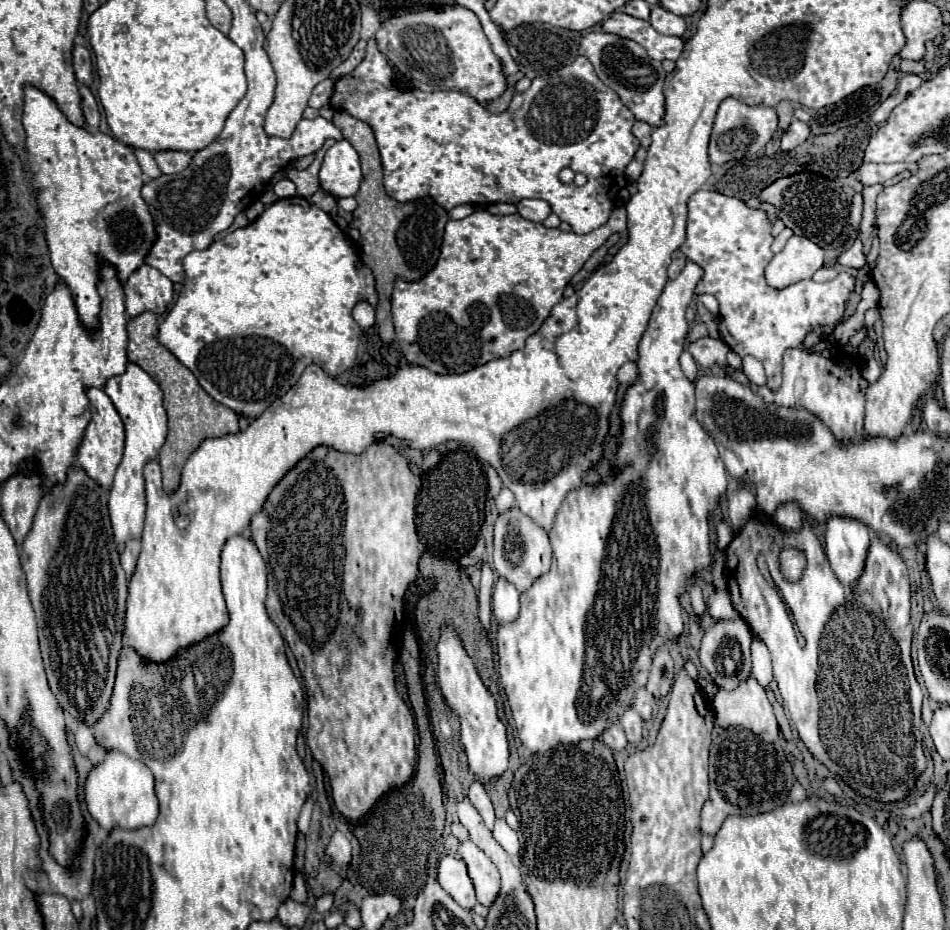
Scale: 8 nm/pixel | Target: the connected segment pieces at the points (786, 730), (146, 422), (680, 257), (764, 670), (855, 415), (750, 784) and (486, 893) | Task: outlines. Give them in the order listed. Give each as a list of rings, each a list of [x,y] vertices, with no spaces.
[[[775,705],[775,717],[777,717],[777,723],[779,723],[779,729],[781,729],[783,737],[785,737],[785,739],[793,739],[793,735],[791,735],[791,727],[789,727],[789,721],[787,721],[787,717],[785,717],[781,705]]]
[[[127,363],[127,369],[123,375],[111,377],[103,391],[113,401],[117,413],[123,419],[125,425],[125,453],[123,461],[115,473],[115,481],[111,485],[111,525],[117,541],[117,549],[123,551],[127,539],[139,539],[143,531],[145,521],[145,479],[143,479],[143,467],[149,461],[155,461],[159,455],[159,449],[165,443],[167,437],[167,413],[163,409],[163,393],[159,385],[137,365]]]
[[[681,251],[673,253],[673,261],[669,265],[669,279],[675,279],[677,273],[681,273],[681,269],[685,267],[685,261],[687,261],[687,257]]]
[[[753,637],[751,645],[751,659],[753,659],[753,671],[751,675],[757,679],[761,687],[769,687],[773,681],[773,671],[771,671],[771,657],[763,641]]]
[[[789,349],[783,359],[783,383],[777,391],[771,391],[767,387],[755,387],[751,389],[763,397],[767,403],[791,407],[791,409],[809,409],[815,413],[823,425],[827,425],[833,435],[843,443],[849,445],[851,441],[859,439],[863,433],[863,417],[865,417],[865,389],[867,381],[861,377],[859,365],[851,361],[851,357],[833,357],[823,359],[819,355],[809,355],[805,349]]]
[[[729,727],[713,739],[709,753],[709,785],[711,807],[703,807],[701,811],[701,831],[705,835],[715,835],[729,815],[759,815],[787,803],[793,771],[785,755],[771,743],[765,743],[747,729]]]
[[[463,841],[459,845],[459,857],[467,863],[469,877],[475,883],[477,901],[489,909],[501,889],[501,877],[497,873],[497,867],[481,849],[477,849],[477,845],[473,845],[473,841]]]

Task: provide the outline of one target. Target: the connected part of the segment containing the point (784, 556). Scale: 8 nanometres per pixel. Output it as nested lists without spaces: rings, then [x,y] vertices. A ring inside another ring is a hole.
[[[783,547],[779,555],[779,567],[789,581],[797,581],[805,567],[805,553],[797,547]]]

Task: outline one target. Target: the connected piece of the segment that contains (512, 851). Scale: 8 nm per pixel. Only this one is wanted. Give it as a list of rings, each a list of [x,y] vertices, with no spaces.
[[[505,819],[495,821],[493,837],[515,861],[519,861],[519,839],[517,839],[517,833],[505,823]]]

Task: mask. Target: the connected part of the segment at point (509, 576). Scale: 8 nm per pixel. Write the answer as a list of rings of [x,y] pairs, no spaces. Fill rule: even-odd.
[[[511,507],[505,515],[499,515],[495,521],[495,553],[493,567],[499,577],[511,581],[517,591],[529,589],[537,577],[549,571],[551,565],[551,545],[547,531],[535,525],[527,515],[523,515],[517,507]]]

